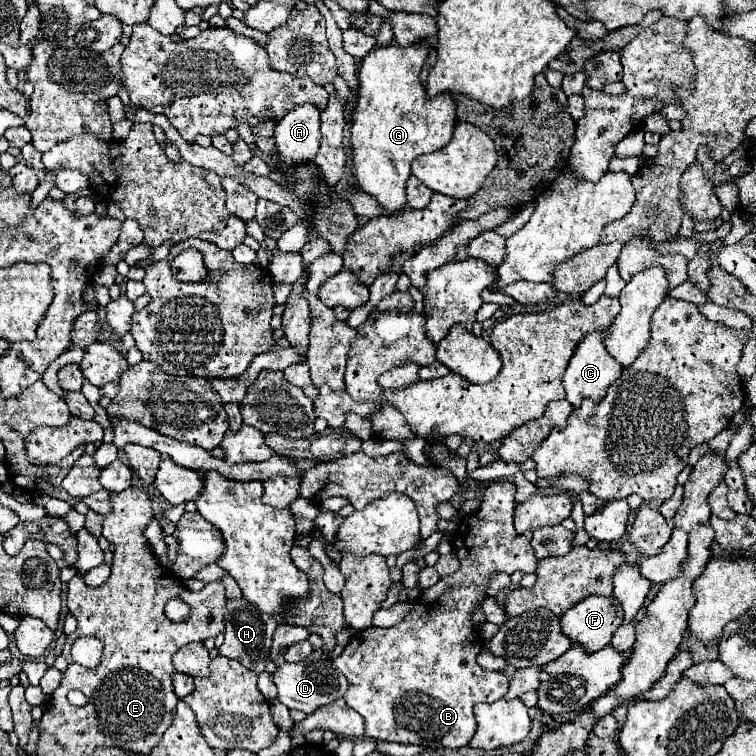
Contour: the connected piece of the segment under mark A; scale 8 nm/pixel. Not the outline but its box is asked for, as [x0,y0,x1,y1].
[274,105,320,165]

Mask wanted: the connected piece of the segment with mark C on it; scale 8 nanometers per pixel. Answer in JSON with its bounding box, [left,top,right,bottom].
[564,327,624,407]

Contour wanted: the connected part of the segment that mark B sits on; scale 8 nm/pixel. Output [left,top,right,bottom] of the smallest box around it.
[334,481,538,749]

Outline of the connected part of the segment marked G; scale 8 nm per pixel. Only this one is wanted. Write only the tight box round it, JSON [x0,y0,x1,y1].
[350,43,456,213]

